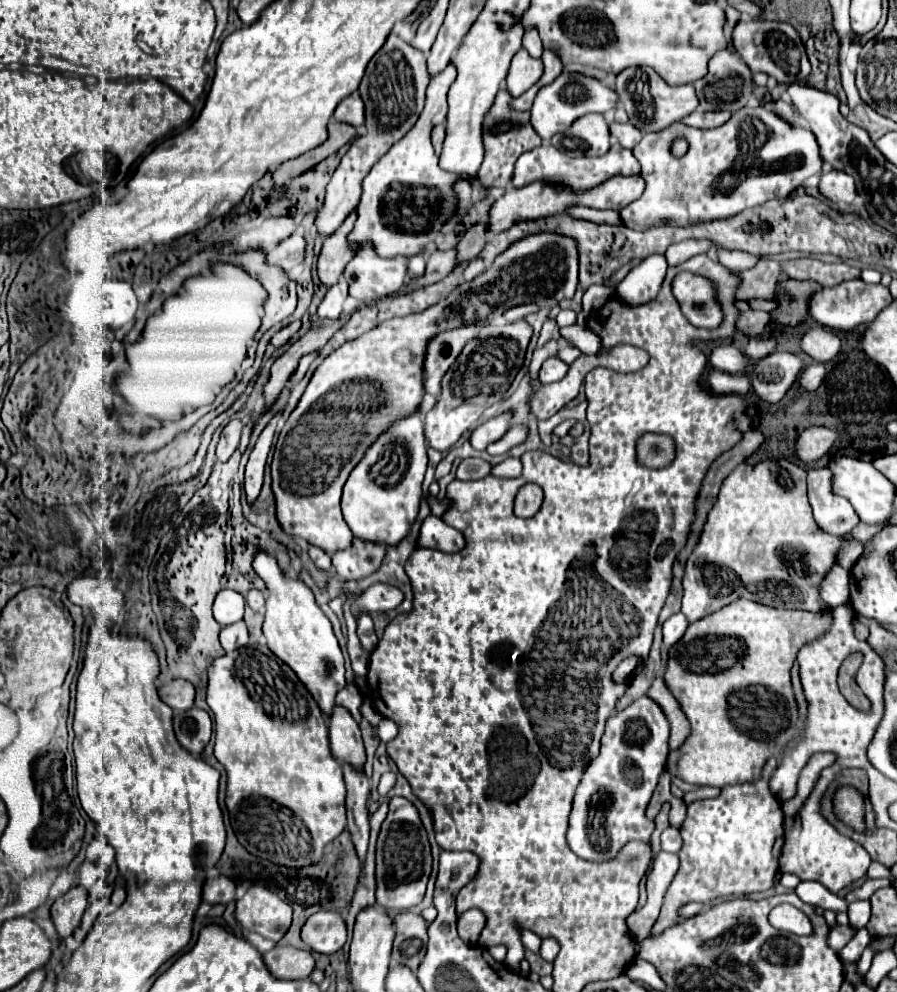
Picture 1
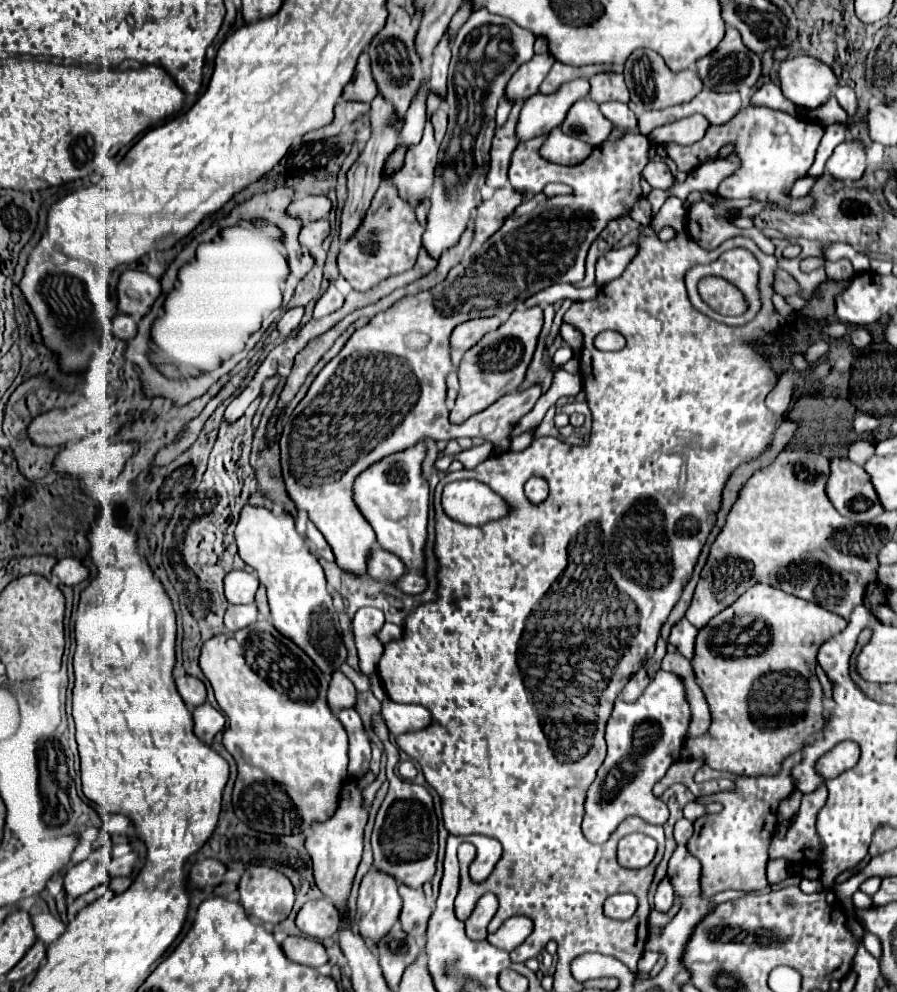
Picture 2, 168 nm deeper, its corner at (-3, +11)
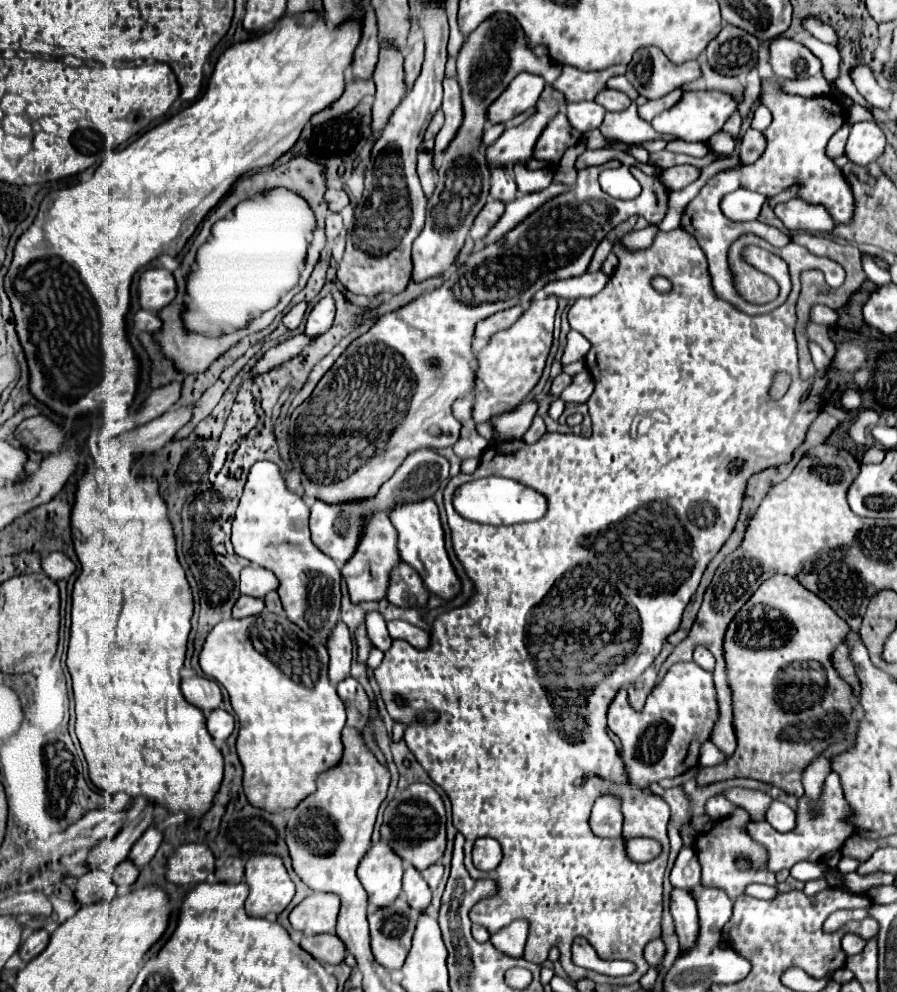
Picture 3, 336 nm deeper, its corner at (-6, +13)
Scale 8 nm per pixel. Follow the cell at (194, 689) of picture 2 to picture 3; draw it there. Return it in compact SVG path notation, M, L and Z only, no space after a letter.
M202 676L182 680L182 694L190 704L200 708L204 714L216 710L222 704L222 692L218 682Z

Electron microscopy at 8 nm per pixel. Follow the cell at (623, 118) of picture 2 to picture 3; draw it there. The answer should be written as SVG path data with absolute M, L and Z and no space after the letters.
M604 88L598 96L596 96L596 102L602 104L606 110L610 112L620 112L620 110L626 110L630 106L630 98L620 92L620 90L612 90L612 88Z

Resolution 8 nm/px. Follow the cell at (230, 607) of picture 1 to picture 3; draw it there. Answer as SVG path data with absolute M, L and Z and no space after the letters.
M246 566L240 576L240 592L256 598L264 598L268 592L276 590L278 582L272 572L260 566Z

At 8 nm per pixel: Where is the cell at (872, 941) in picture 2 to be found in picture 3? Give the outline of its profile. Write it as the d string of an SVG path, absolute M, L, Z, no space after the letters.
M846 934L844 938L842 938L842 950L850 956L850 954L858 954L862 948L864 948L864 940L860 938L860 936L856 936L856 934Z

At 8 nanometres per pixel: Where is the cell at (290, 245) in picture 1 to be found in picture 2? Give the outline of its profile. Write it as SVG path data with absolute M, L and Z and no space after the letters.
M327 218L315 220L315 222L303 222L301 232L299 232L299 242L305 248L319 248L323 244L323 240L329 236L329 222Z

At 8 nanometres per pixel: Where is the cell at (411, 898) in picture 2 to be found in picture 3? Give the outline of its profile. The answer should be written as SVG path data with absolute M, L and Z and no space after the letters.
M410 864L404 870L404 878L402 878L402 894L406 894L408 904L418 910L424 912L430 906L430 898L432 892L428 888L428 884L424 882L424 878L420 876L420 872L416 868L412 868Z

